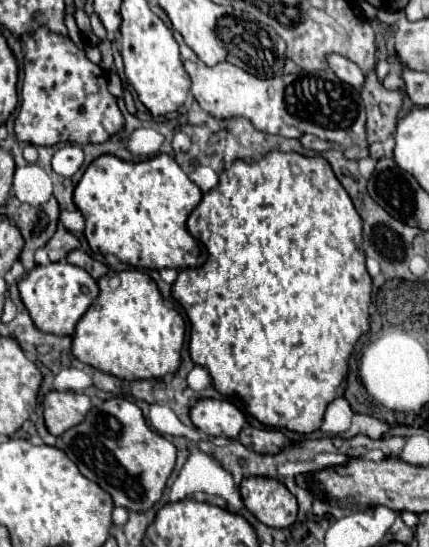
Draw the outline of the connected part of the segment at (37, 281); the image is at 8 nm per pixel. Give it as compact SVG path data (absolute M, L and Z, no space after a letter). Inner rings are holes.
M66 261L50 263L46 267L36 265L24 275L24 279L18 281L18 289L30 317L34 317L34 325L38 325L44 333L54 335L74 335L76 323L98 297L98 285L90 273Z

